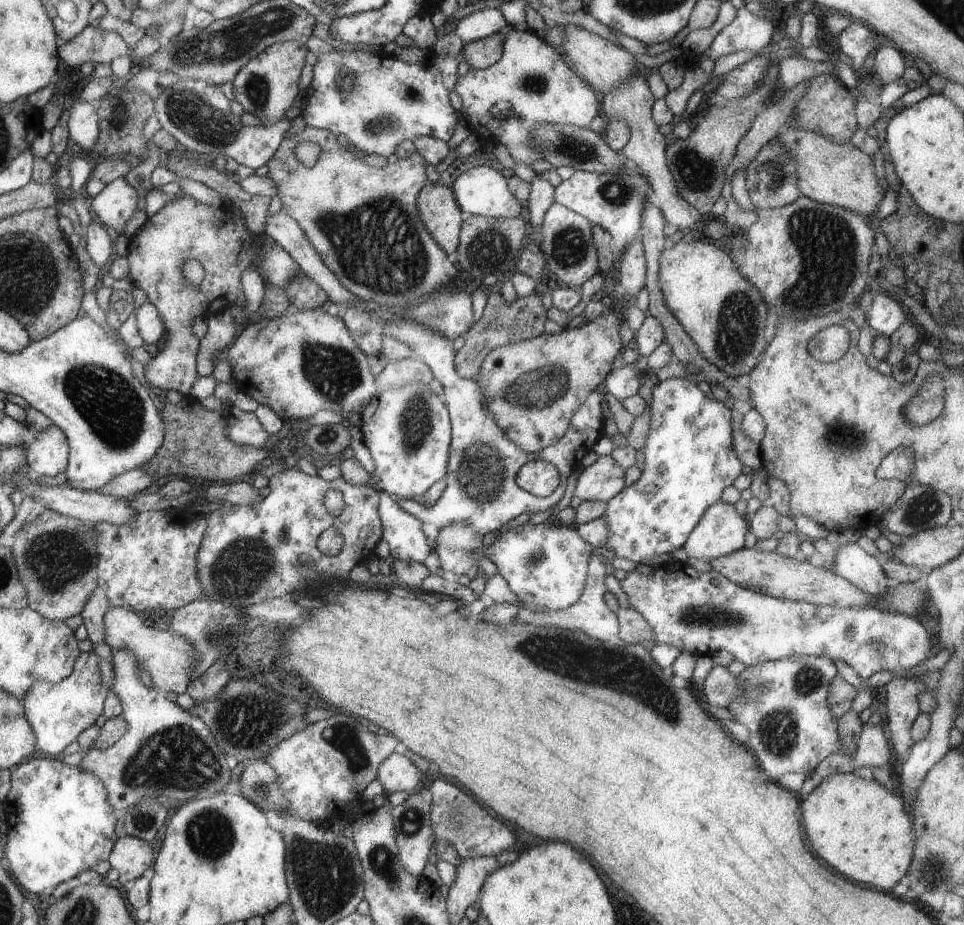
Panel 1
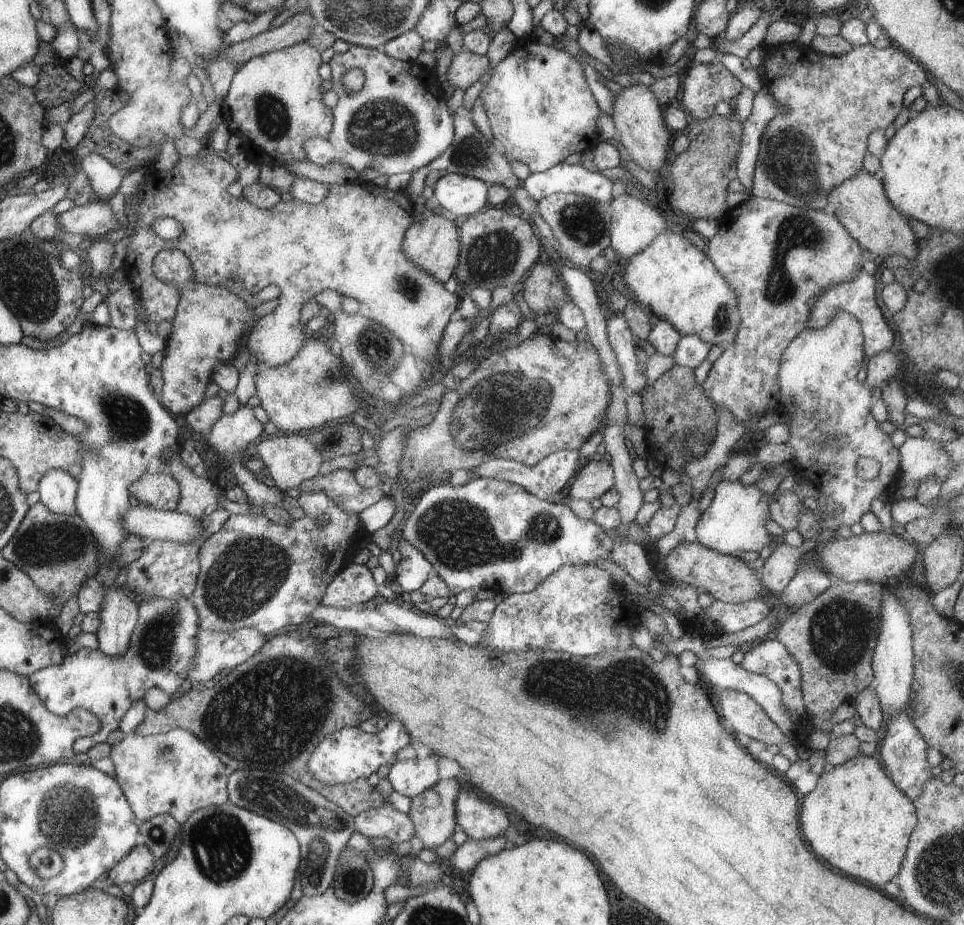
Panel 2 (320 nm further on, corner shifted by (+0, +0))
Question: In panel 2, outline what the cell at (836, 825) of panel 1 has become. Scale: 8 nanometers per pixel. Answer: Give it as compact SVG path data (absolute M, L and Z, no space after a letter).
M862 754L824 771L814 790L800 800L798 816L804 840L812 842L814 852L824 862L878 890L884 890L885 884L896 879L917 823L917 810L911 798L894 784L876 755Z

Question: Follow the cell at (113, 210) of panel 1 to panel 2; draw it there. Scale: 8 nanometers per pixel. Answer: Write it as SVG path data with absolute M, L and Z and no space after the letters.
M93 198L85 205L74 206L57 216L58 226L75 235L103 236L110 230L124 228L117 223L108 201Z

